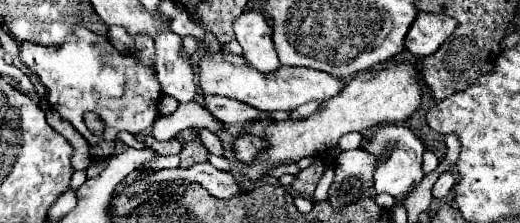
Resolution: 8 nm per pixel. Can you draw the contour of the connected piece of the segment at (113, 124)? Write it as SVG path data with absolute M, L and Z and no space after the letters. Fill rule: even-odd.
M79 26L61 46L53 46L53 48L47 48L47 46L39 46L39 44L31 44L31 42L23 42L21 44L21 62L33 72L39 76L39 82L47 88L47 102L53 110L57 110L65 120L69 120L75 130L79 134L83 134L83 138L93 146L97 142L103 142L103 140L117 140L117 134L127 130L131 134L141 134L141 132L147 132L151 128L151 124L155 122L155 118L159 116L157 112L157 104L161 100L161 86L157 82L157 74L145 66L141 66L133 56L123 56L119 54L107 38L103 36L97 36L93 34L91 30ZM91 110L91 112L97 112L99 118L103 120L105 124L105 132L101 136L95 136L87 130L87 126L83 124L83 114Z

